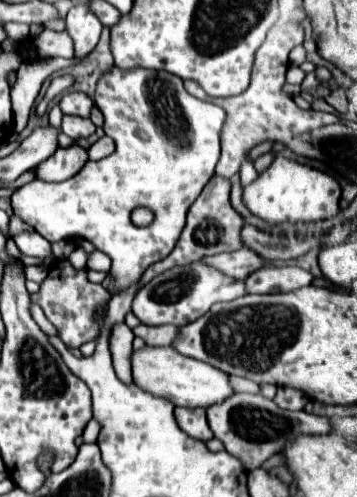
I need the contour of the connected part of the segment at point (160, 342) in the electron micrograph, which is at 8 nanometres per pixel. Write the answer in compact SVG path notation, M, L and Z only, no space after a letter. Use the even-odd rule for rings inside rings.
M140 324L132 330L136 336L140 336L148 346L168 346L178 334L176 326L146 326Z

